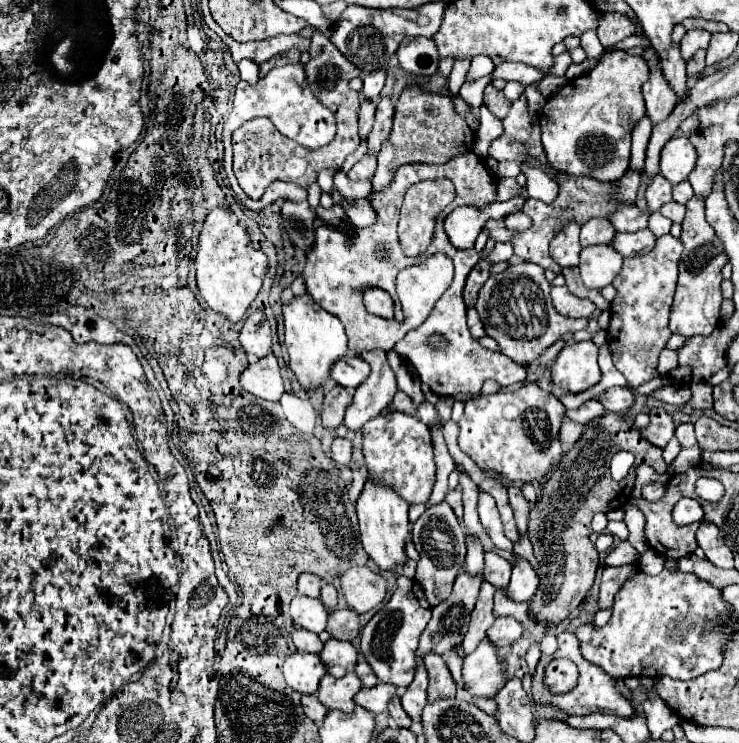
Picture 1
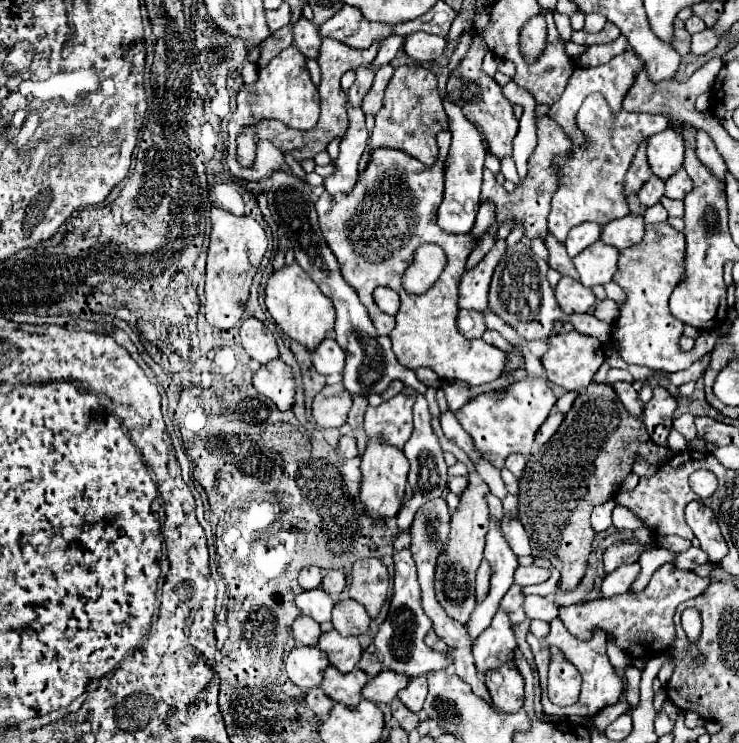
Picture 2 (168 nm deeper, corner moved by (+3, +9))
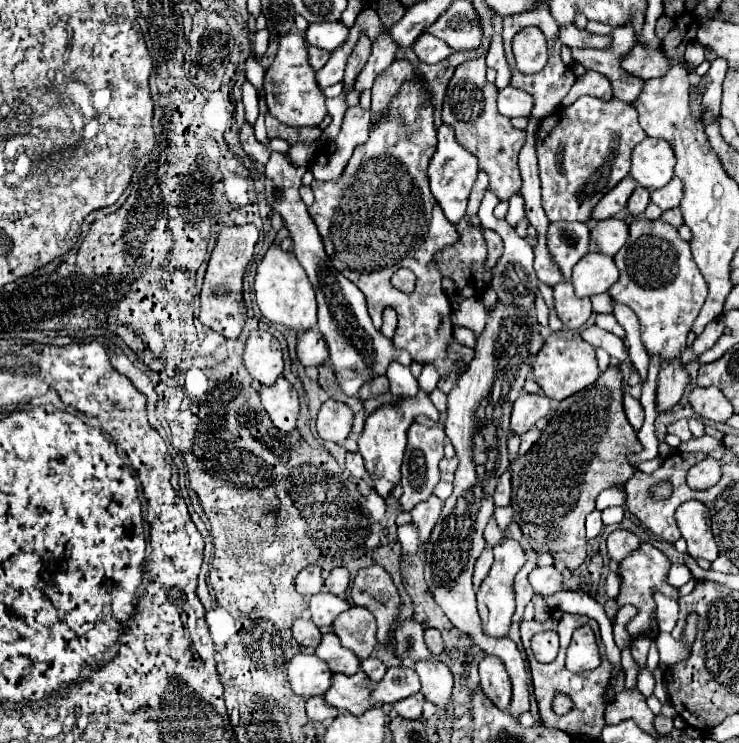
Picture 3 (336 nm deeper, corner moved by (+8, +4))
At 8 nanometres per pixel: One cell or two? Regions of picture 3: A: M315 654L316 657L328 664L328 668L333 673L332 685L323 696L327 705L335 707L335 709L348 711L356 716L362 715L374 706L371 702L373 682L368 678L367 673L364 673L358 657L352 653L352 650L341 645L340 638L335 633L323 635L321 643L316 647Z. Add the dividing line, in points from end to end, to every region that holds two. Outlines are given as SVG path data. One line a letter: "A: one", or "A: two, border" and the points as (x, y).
A: two, border (360, 668), (353, 674), (344, 674), (342, 672), (333, 674)

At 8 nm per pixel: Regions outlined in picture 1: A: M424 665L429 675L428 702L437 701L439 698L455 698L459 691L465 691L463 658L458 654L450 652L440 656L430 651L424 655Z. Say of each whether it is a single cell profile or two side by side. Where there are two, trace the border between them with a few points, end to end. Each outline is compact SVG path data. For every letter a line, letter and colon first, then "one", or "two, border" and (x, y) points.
A: two, border (441, 656), (450, 674), (458, 691)

